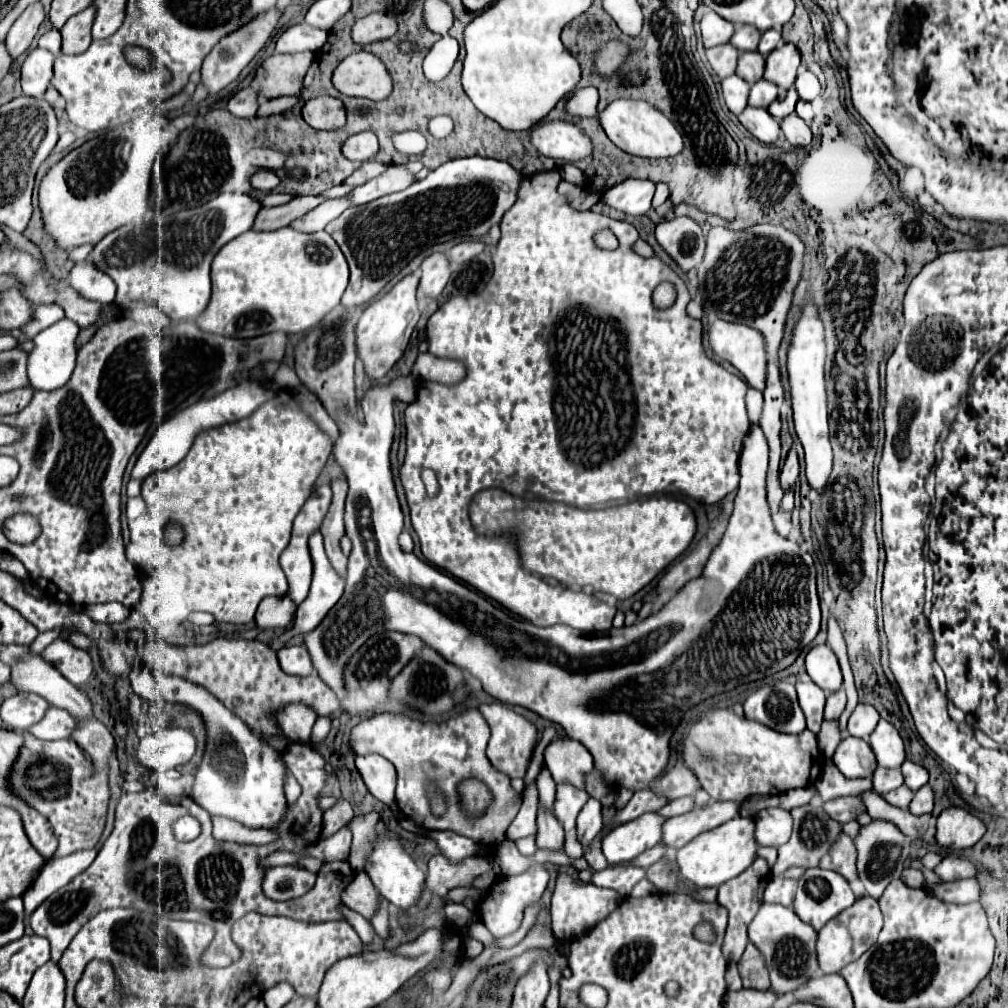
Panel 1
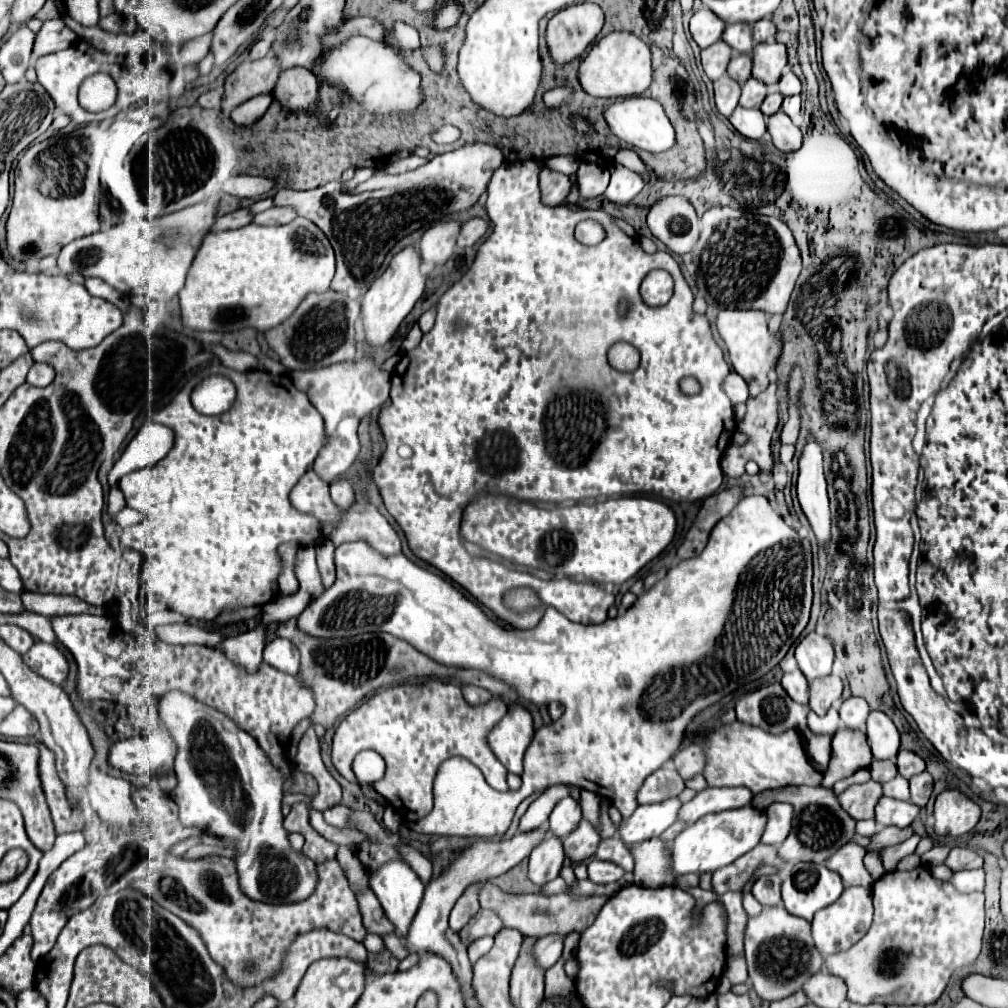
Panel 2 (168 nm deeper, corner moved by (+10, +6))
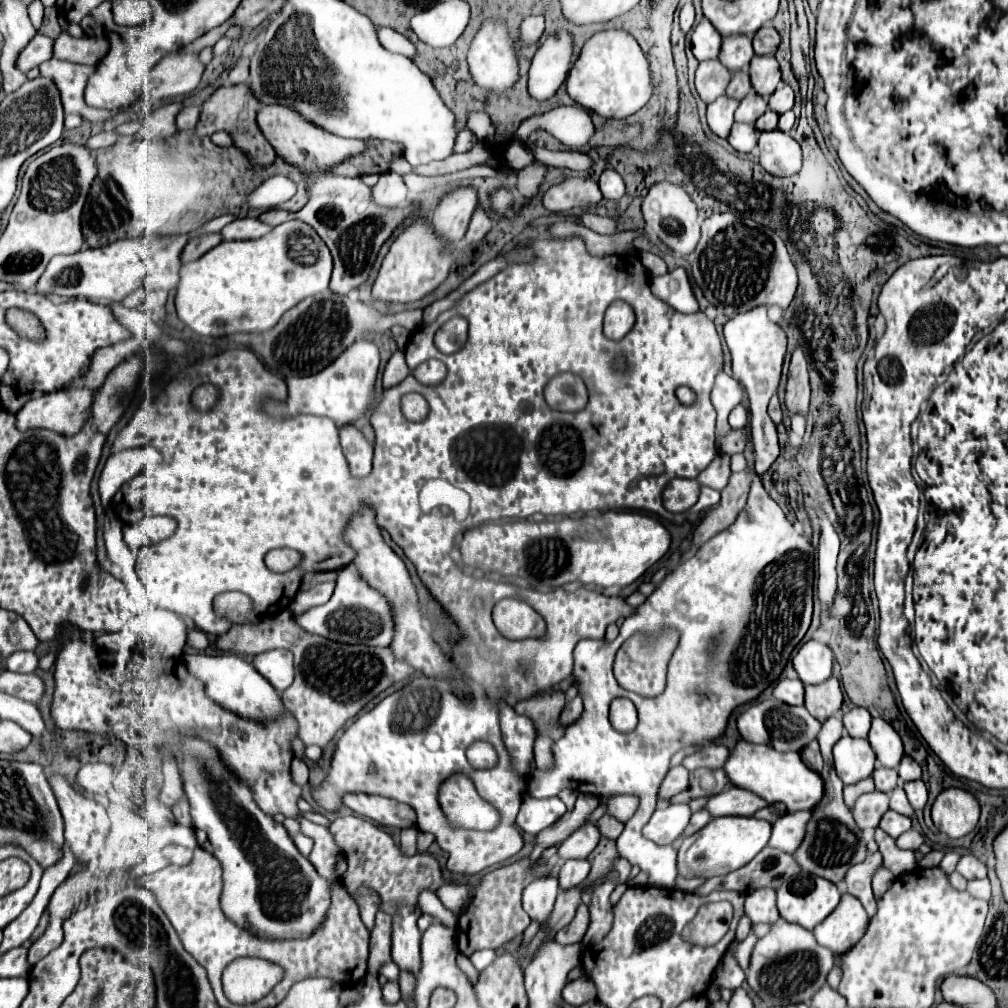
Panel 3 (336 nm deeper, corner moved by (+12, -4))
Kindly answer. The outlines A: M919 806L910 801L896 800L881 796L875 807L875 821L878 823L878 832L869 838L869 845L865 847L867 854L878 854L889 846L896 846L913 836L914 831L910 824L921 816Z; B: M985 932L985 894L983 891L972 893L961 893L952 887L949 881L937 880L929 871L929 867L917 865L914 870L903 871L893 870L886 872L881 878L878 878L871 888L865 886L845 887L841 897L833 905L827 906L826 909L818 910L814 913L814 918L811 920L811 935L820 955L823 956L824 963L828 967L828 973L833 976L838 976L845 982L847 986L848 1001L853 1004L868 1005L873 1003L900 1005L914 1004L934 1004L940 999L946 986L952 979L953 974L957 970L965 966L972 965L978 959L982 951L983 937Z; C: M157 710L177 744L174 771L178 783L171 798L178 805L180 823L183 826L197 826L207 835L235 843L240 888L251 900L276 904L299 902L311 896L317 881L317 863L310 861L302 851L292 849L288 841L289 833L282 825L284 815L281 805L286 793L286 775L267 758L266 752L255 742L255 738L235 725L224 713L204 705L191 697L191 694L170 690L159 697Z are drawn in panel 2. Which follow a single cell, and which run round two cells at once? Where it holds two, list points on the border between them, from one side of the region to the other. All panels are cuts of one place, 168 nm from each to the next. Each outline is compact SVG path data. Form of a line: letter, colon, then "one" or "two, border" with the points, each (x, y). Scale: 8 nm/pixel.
A: two, border (909, 826), (901, 828), (888, 825), (879, 828)
B: two, border (871, 888), (872, 921), (870, 927), (847, 949), (832, 953), (824, 959)
C: one

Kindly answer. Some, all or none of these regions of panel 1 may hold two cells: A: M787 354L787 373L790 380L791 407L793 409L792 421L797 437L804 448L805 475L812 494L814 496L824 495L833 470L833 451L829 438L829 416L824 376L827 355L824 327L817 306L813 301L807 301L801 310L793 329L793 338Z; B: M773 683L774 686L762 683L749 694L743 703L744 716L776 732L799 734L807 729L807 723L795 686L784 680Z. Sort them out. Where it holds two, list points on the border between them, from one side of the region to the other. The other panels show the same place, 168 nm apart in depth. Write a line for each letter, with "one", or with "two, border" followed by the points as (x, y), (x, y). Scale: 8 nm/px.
A: one
B: one

